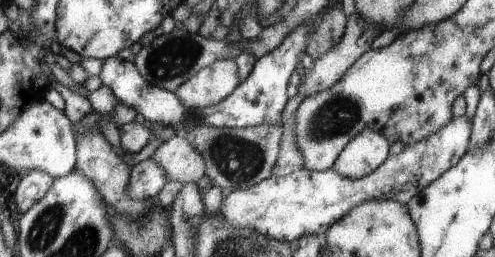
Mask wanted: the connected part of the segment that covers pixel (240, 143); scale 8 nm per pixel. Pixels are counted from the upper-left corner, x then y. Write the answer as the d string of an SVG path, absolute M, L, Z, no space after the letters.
M285 118L282 119L282 122L277 124L260 124L257 126L248 126L245 128L219 128L216 126L196 126L195 128L190 128L183 133L183 136L192 144L192 147L195 148L201 156L206 167L206 176L208 176L214 185L221 187L221 189L246 189L254 187L257 183L260 183L263 179L269 178L271 176L272 168L275 166L279 151L280 151L280 142L282 141L283 134L283 125Z

